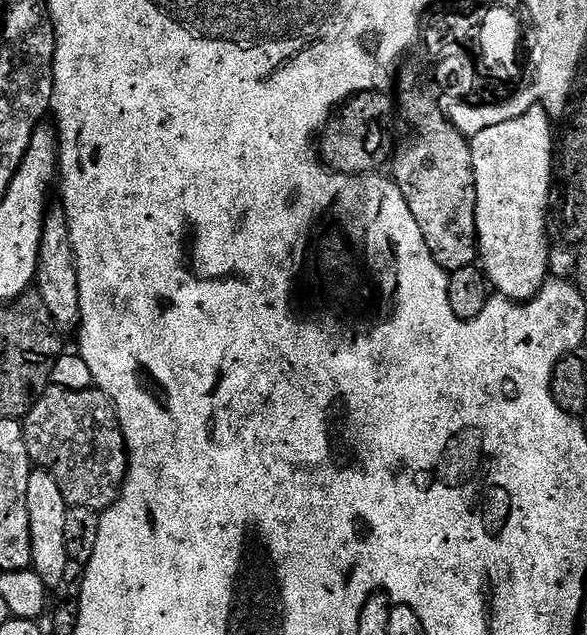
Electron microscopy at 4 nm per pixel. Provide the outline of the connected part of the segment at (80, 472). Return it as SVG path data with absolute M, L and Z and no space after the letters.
M54 386L46 388L39 401L28 410L22 425L25 446L31 455L32 465L57 478L57 486L61 486L61 494L65 494L70 507L92 508L95 512L102 513L119 499L119 492L127 480L127 439L123 436L115 406L104 392L94 387L83 390Z

